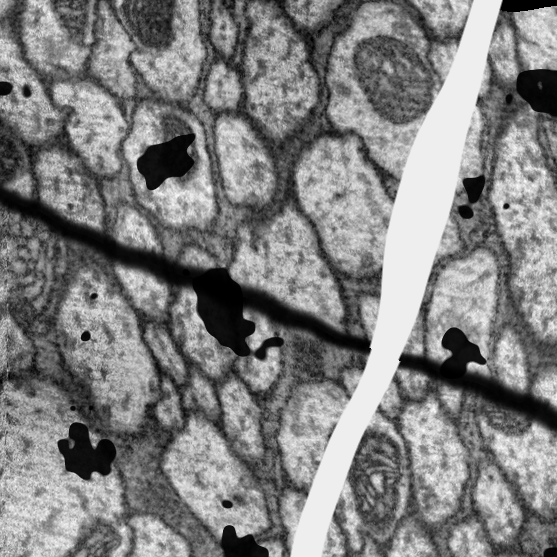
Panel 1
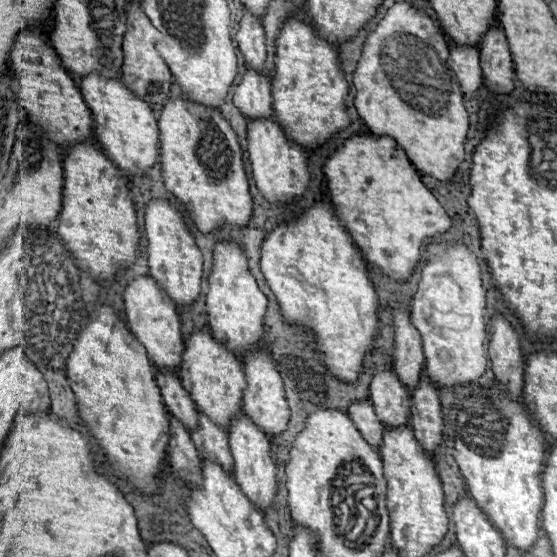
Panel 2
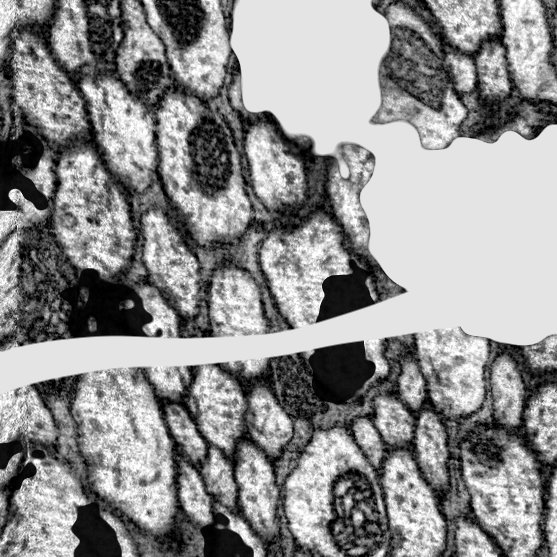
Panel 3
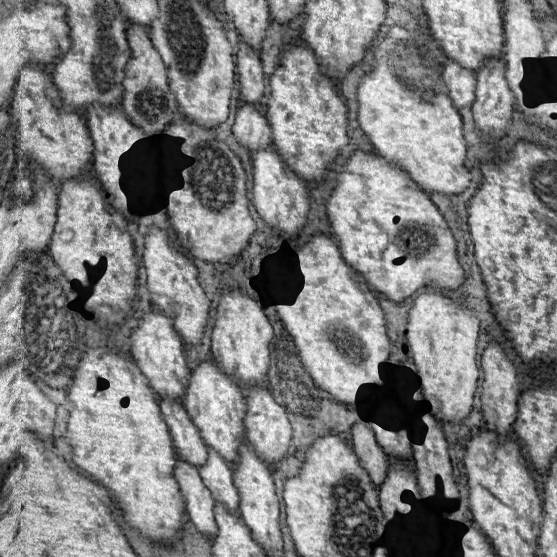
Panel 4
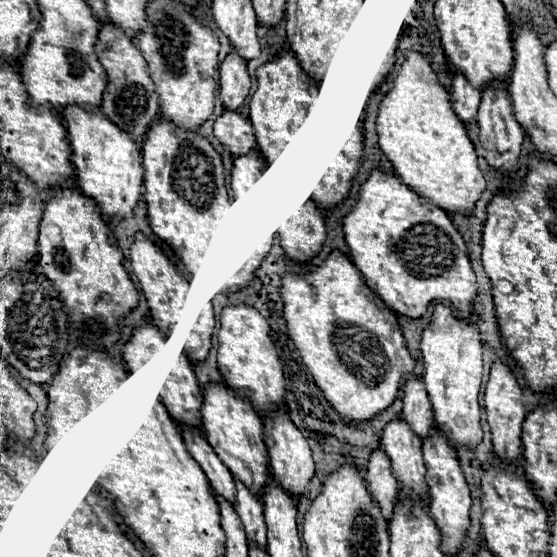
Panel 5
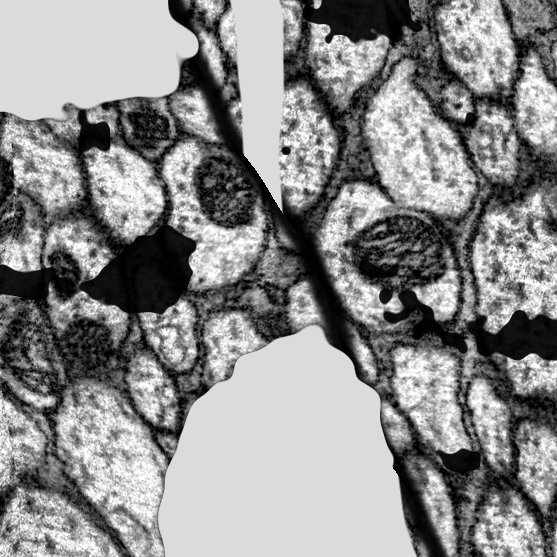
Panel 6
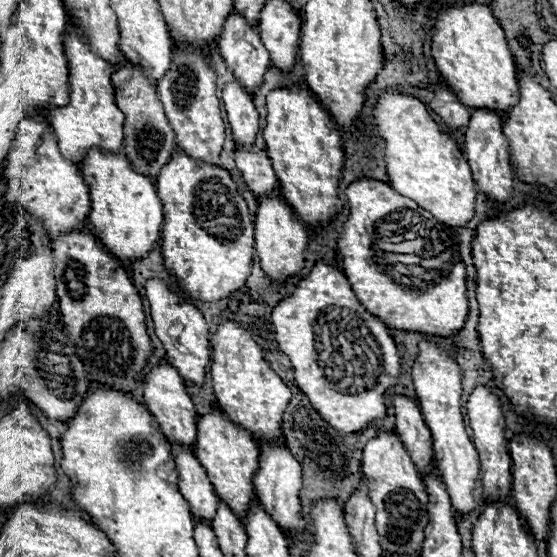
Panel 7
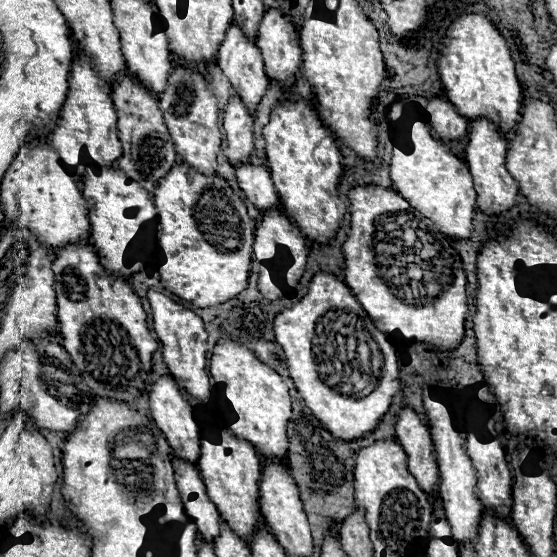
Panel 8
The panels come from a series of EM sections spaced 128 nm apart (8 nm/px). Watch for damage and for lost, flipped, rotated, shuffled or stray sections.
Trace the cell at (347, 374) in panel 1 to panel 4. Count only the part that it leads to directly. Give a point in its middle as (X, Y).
(364, 440)

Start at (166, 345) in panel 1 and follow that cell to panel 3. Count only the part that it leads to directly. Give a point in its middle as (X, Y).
(187, 439)

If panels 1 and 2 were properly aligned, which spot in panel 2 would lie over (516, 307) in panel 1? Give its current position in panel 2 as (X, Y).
(504, 284)

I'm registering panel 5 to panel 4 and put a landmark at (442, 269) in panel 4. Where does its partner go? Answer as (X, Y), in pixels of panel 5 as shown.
(454, 277)

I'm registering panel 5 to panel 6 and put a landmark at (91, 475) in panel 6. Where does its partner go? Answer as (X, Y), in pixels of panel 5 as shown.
(120, 493)

